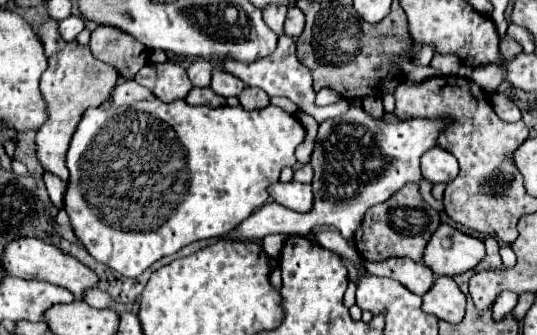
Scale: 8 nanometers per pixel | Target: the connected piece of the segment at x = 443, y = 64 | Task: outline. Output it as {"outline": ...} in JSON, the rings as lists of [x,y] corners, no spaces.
{"outline":[[[434,53],[434,59],[432,59],[432,67],[440,69],[442,75],[456,75],[460,63],[462,61],[456,55],[438,55],[438,53]]]}

